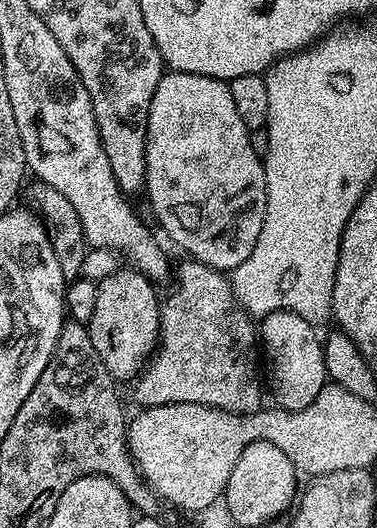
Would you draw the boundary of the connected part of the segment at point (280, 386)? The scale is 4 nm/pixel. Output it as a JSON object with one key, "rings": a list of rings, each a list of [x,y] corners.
{"rings":[[[271,312],[262,317],[257,332],[261,337],[266,367],[267,364],[271,367],[269,392],[275,395],[274,403],[286,412],[305,410],[305,406],[312,404],[322,390],[321,378],[327,378],[322,343],[316,340],[315,344],[316,329],[305,322],[305,318],[292,312]]]}

